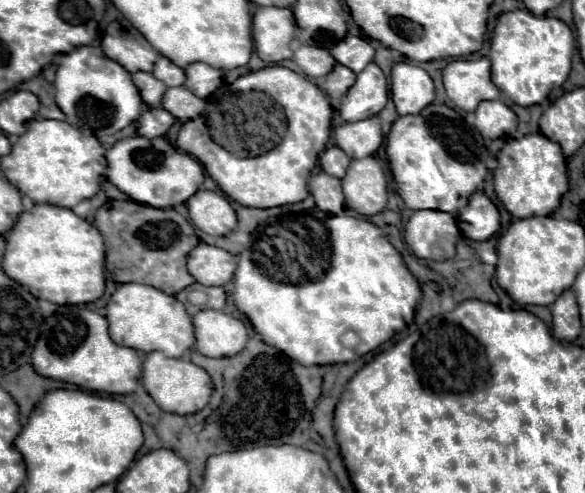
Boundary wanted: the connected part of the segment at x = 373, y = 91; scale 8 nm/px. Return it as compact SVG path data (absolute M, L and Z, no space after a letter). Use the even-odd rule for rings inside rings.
M370 63L356 79L356 83L352 85L352 89L348 89L346 97L342 99L342 107L340 107L340 115L344 121L362 121L364 117L374 117L378 115L384 105L388 101L388 81L382 73L382 69L376 63Z

